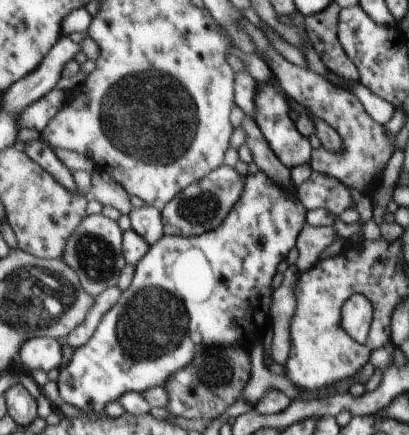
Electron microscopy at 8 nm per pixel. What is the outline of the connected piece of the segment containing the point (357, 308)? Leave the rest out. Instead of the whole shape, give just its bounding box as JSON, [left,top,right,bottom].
[341,293,374,343]

